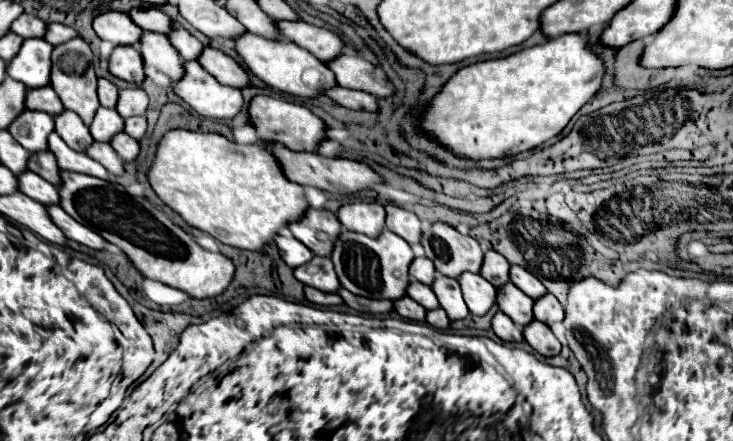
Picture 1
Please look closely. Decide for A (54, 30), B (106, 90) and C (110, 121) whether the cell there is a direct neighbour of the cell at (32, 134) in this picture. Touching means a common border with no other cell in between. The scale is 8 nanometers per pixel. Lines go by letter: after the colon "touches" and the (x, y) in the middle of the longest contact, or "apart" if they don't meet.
A: apart
B: apart
C: apart

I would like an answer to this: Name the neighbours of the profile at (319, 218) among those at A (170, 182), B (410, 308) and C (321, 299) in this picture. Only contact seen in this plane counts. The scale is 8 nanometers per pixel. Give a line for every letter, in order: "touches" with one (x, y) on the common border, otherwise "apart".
A: touches (300, 219)
B: apart
C: apart

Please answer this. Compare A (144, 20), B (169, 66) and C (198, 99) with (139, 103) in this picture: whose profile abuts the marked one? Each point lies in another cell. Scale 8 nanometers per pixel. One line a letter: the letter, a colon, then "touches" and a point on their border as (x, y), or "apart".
A: apart
B: apart
C: apart

